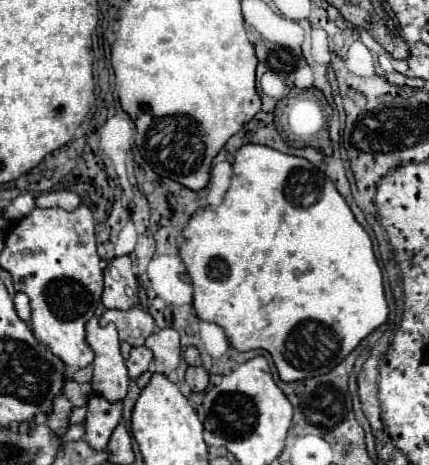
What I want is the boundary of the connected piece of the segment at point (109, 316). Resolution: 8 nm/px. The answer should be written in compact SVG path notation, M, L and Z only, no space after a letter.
M133 306L129 310L105 310L99 324L107 326L109 322L117 326L119 340L131 346L143 346L147 336L155 332L155 320L139 306Z

